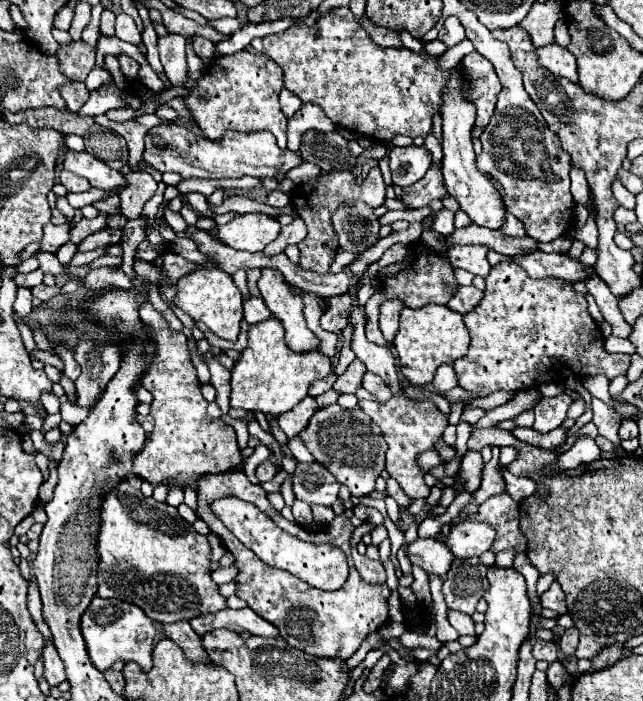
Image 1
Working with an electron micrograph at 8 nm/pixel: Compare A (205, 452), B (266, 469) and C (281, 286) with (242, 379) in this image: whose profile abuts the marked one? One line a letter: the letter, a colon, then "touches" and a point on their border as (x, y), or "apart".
A: apart
B: apart
C: touches (285, 339)

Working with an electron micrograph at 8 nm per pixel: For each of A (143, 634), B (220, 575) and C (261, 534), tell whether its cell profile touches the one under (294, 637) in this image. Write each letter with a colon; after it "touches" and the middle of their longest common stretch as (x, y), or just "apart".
A: apart
B: touches (237, 572)
C: touches (285, 532)

